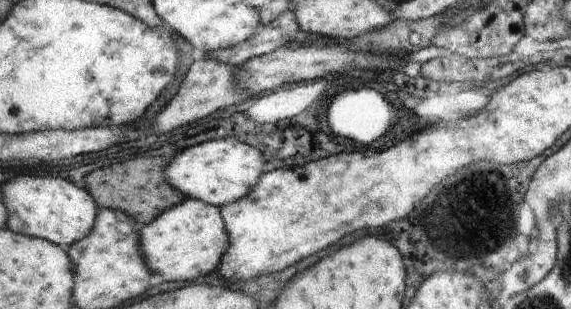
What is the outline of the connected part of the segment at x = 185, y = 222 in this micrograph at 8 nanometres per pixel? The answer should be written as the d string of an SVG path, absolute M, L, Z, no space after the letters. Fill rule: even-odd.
M186 198L140 229L140 251L145 265L160 274L164 281L193 282L218 269L227 252L229 238L220 208Z

